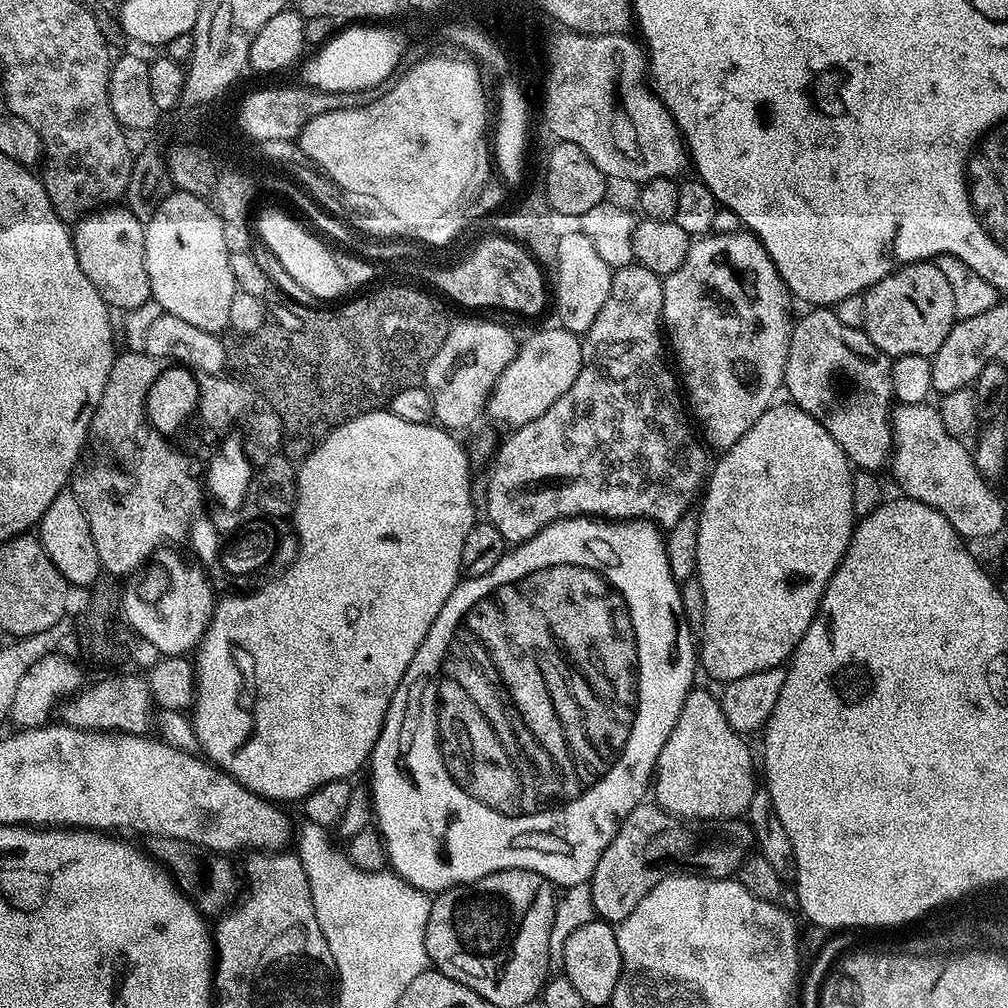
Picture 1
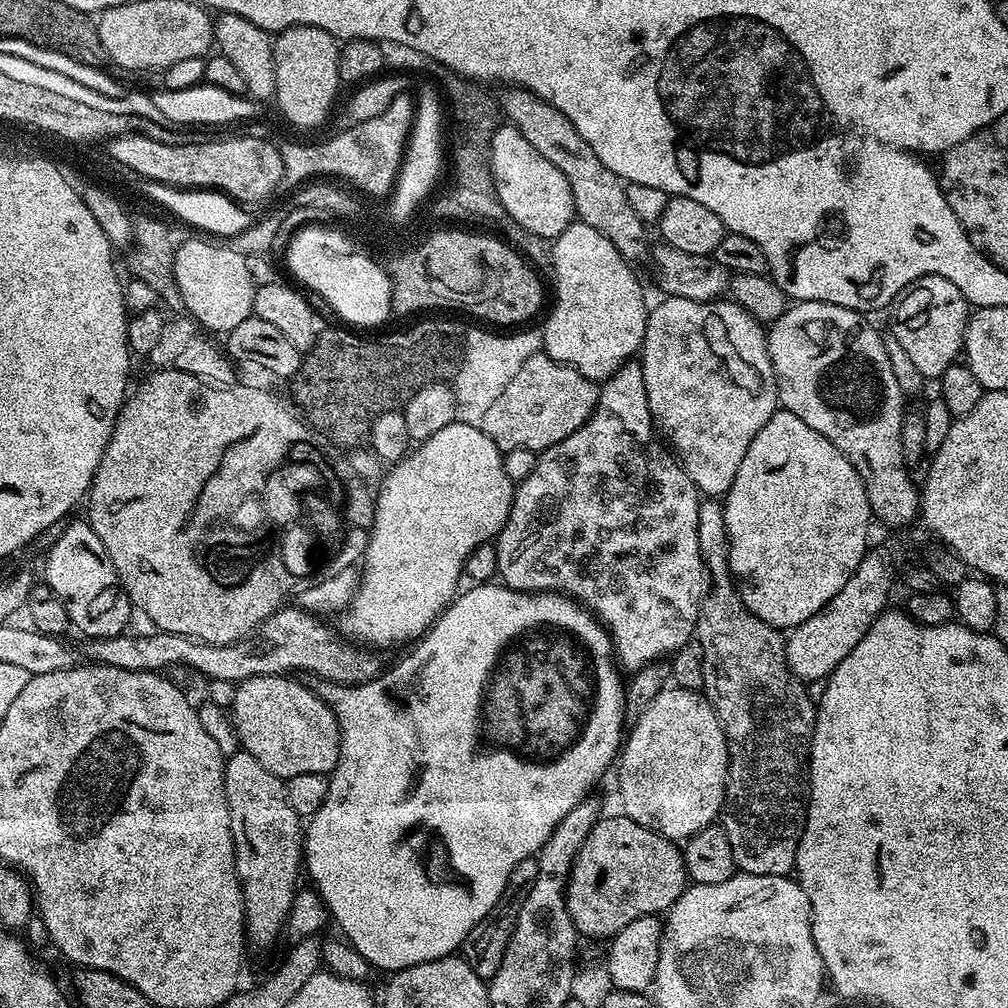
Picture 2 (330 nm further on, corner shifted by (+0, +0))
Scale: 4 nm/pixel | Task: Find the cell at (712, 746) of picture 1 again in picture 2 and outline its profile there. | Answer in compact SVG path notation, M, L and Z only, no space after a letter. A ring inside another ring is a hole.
M675 686L665 687L663 692L646 706L646 714L638 718L638 722L631 725L626 739L622 744L622 751L618 756L618 768L620 764L620 804L623 815L629 816L634 822L646 826L651 832L657 832L673 842L683 842L688 837L698 834L698 830L708 827L721 815L724 807L724 787L728 781L728 743L724 737L724 727L720 725L720 719L716 717L716 711L712 708L707 696L691 688L677 688Z

